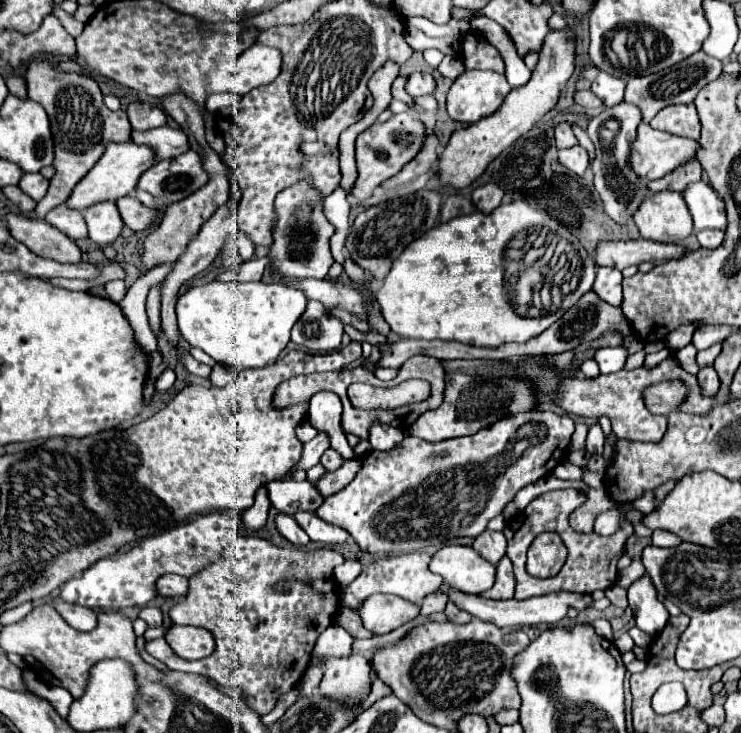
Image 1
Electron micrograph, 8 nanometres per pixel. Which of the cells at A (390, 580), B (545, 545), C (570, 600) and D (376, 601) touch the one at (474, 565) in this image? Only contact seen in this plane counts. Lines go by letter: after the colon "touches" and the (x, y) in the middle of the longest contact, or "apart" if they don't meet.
A: touches (433, 572)
B: apart
C: touches (461, 591)
D: apart

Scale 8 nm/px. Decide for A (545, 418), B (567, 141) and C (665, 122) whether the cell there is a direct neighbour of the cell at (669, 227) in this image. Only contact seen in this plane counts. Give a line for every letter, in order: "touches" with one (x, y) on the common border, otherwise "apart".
A: apart
B: apart
C: apart

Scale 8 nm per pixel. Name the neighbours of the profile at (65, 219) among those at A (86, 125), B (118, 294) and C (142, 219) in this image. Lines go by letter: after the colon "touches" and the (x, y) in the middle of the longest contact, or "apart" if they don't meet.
A: touches (52, 209)
B: apart
C: apart

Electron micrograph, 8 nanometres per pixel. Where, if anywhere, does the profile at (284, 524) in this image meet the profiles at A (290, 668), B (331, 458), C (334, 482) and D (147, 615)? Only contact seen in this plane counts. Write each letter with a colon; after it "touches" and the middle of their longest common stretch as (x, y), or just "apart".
A: touches (298, 548)
B: apart
C: apart
D: apart

